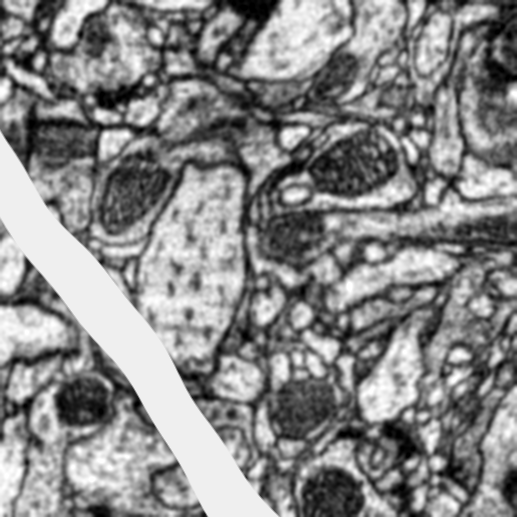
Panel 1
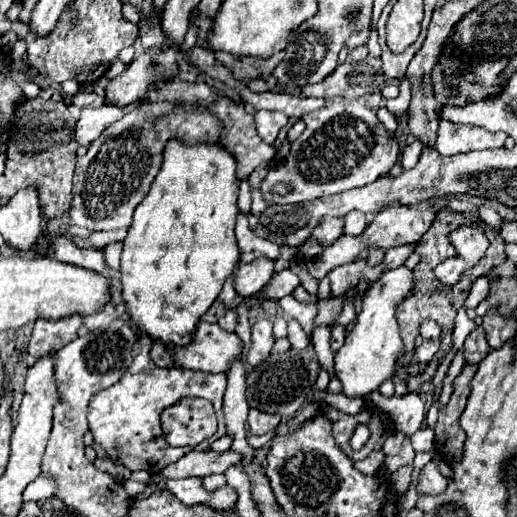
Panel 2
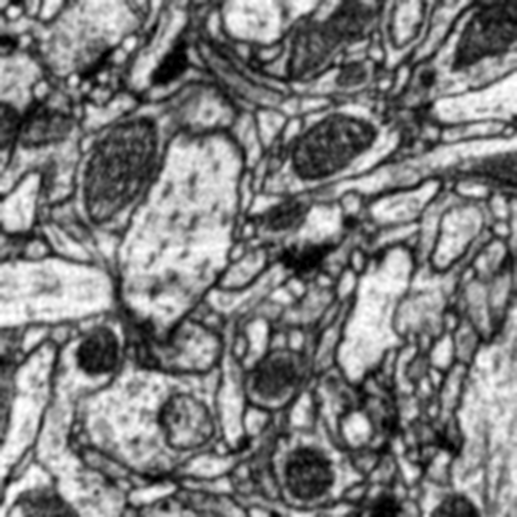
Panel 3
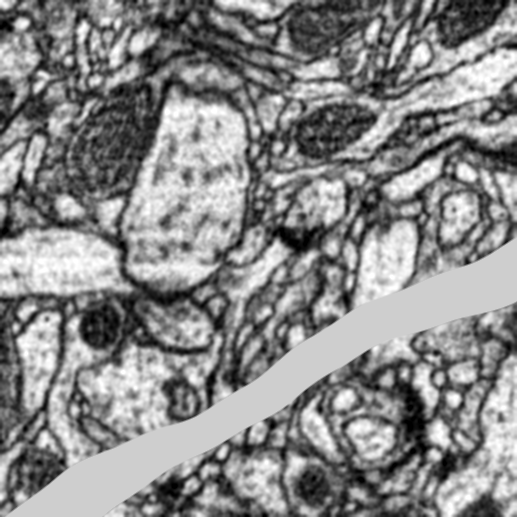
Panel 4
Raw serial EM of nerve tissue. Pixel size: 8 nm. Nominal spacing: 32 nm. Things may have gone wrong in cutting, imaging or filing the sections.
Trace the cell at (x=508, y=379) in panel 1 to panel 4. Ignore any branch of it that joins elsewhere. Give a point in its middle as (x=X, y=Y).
(x=452, y=335)

